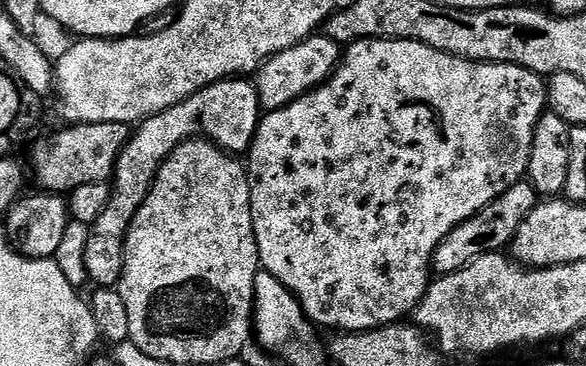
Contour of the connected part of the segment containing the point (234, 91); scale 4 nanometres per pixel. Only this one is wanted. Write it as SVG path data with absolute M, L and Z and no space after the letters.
M237 76L213 83L189 99L138 122L115 164L115 175L109 182L109 207L101 211L97 223L89 226L85 267L90 284L95 287L118 286L123 274L123 244L127 241L129 227L141 203L145 203L163 161L177 146L192 139L206 139L227 153L243 155L250 150L260 120L259 93L250 80Z

